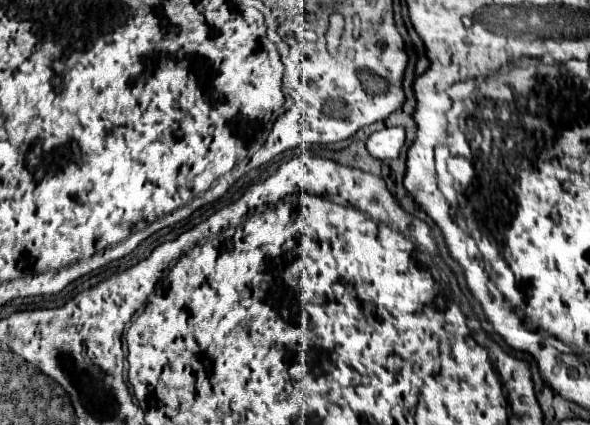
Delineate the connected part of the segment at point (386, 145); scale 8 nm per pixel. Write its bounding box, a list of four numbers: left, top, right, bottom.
[366,127,406,161]

